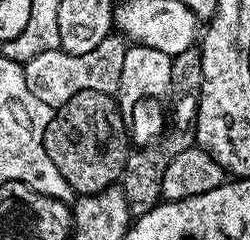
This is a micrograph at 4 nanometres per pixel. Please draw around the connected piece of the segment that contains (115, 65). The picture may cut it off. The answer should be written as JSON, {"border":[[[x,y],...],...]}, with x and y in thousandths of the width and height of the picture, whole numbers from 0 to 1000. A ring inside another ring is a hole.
{"border":[[[476,146],[432,154],[420,192],[388,192],[360,225],[280,225],[244,217],[236,200],[184,208],[184,225],[152,225],[152,242],[120,242],[96,271],[104,342],[136,392],[136,408],[168,408],[212,458],[232,458],[296,392],[328,375],[392,375],[460,388],[488,325],[488,258],[504,183]],[[432,217],[432,267],[416,267],[416,229]]]}

